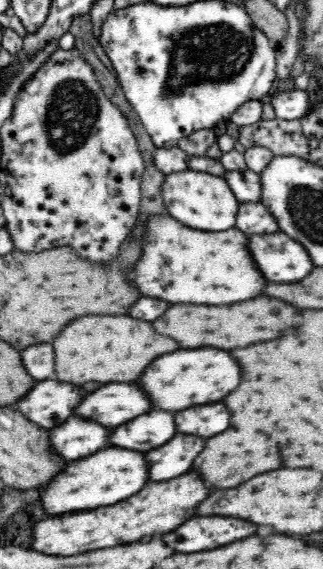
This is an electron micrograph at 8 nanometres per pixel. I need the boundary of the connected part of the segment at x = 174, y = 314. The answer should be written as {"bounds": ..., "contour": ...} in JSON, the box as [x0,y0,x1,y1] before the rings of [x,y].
{"bounds":[153,295,299,351],"contour":[[[263,295],[263,297],[251,299],[251,301],[223,305],[223,307],[173,305],[153,325],[161,335],[177,339],[181,343],[181,347],[185,347],[185,349],[207,345],[207,347],[217,347],[217,349],[229,351],[233,347],[247,347],[257,341],[267,341],[267,339],[279,337],[287,327],[297,325],[295,323],[297,313],[299,311],[295,307],[291,307],[289,303]]]}

